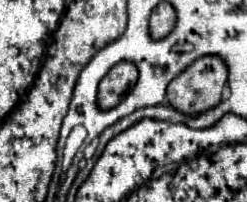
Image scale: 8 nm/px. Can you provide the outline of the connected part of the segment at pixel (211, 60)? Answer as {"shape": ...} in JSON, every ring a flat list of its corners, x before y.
{"shape":[[205,55,193,61,167,87,169,103,187,115,199,115,221,101,221,89,227,83,227,65,217,55]]}

